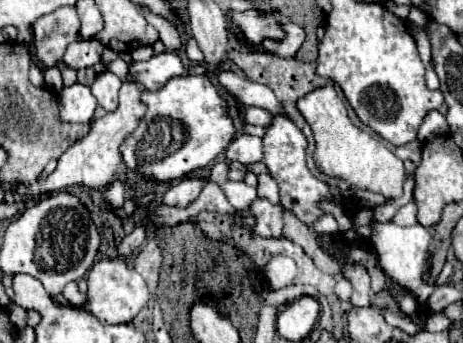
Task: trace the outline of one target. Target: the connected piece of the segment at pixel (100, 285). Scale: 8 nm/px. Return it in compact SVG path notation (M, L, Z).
M138 225L116 247L118 255L114 259L104 259L96 263L88 273L88 291L86 291L86 303L82 305L82 309L92 313L100 323L130 323L136 317L136 313L148 303L150 293L148 293L146 281L128 265L128 257L144 239L146 239L146 227Z

